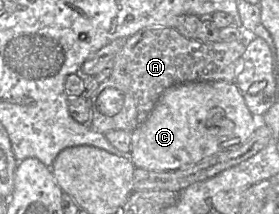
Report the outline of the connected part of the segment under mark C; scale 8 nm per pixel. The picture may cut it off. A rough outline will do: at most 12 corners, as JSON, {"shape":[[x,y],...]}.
{"shape":[[235,82],[175,84],[131,132],[135,168],[191,167],[256,126]]}

